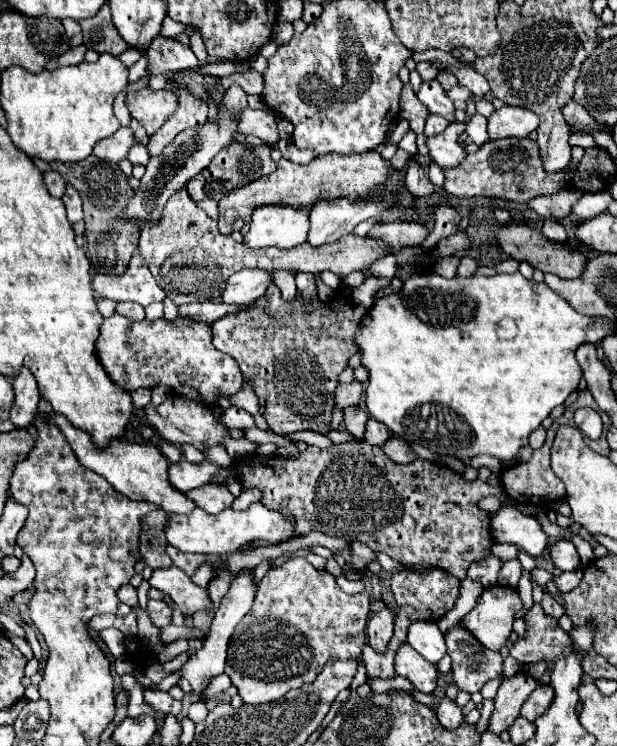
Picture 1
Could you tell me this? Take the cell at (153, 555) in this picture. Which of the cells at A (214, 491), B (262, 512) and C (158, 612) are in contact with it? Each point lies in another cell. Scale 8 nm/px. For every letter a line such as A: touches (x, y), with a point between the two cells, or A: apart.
A: apart
B: touches (163, 530)
C: apart

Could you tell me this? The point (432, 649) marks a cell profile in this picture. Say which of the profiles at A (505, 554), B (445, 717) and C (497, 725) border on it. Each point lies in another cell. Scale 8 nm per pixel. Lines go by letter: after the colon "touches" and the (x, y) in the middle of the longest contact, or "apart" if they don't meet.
A: apart
B: apart
C: apart

